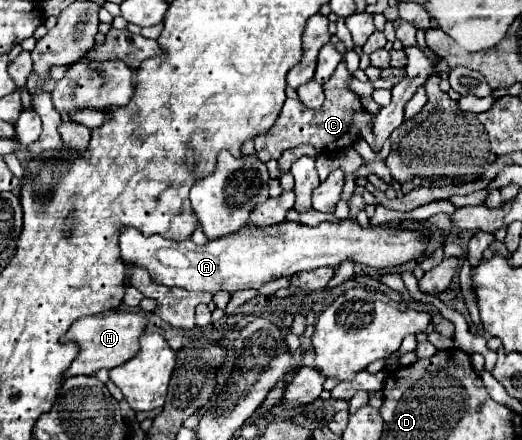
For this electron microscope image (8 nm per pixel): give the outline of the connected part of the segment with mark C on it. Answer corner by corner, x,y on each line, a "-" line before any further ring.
340,63
338,69
334,71
334,75
324,83
326,101
320,109
308,109
300,99
286,99
276,123
266,133
262,133
254,139
258,159
260,161
280,159
282,151
302,145
302,143
316,145
316,149
322,153
336,153
338,149
352,145
356,141
356,137
360,139
360,137
366,137
368,133
372,133
368,129
370,113
362,107
360,97
356,93
352,93
346,85
346,81
350,77
352,75
346,71
346,65

